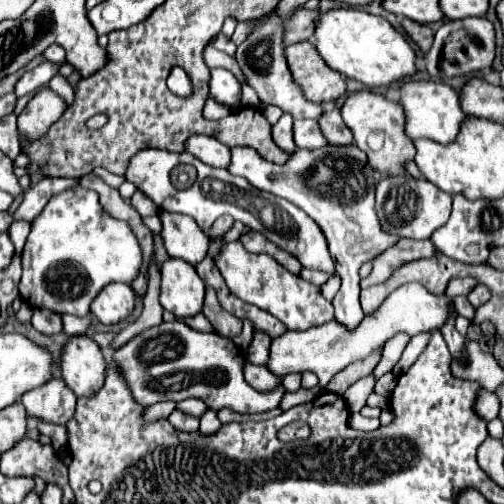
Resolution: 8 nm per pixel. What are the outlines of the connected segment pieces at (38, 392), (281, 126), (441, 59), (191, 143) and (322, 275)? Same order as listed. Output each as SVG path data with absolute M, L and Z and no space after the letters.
M50 380L46 388L34 388L34 392L26 392L22 396L22 404L28 416L34 416L42 422L66 424L76 410L76 396L64 384L64 380Z
M284 112L284 114L280 116L280 120L272 126L274 142L276 142L282 150L286 150L286 152L294 152L294 150L296 150L296 144L294 144L294 140L292 140L292 124L294 124L294 118L292 118L288 112Z
M488 18L448 20L438 28L434 36L434 44L424 58L426 58L426 70L432 78L454 78L490 68L496 58L494 24Z
M194 134L186 140L184 148L204 164L212 164L216 168L226 168L226 164L230 162L230 148L226 148L222 142L214 140L212 136Z
M302 268L300 276L302 276L304 280L314 282L314 284L320 284L320 286L330 278L330 274L328 274L328 272L322 272L322 270L308 270L308 268Z

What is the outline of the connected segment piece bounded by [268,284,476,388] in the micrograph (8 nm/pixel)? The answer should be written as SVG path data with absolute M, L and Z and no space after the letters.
M404 284L396 292L392 292L372 316L364 316L364 320L354 330L348 330L338 320L332 320L302 332L286 332L286 336L274 340L270 346L268 368L278 376L310 370L318 376L318 386L324 388L340 370L344 370L356 360L364 360L366 356L380 352L384 344L396 334L404 332L408 336L416 336L420 332L440 330L452 314L472 320L474 312L476 310L466 296L434 296L420 284Z

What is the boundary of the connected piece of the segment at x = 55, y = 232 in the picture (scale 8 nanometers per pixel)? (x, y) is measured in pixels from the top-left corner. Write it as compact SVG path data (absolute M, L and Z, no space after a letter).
M82 186L64 190L54 196L42 214L32 222L32 232L28 234L24 252L22 252L22 280L20 280L20 296L32 308L46 308L58 314L72 316L88 316L92 300L100 294L100 290L112 282L132 284L142 270L142 248L138 244L136 234L130 224L118 218L112 218L100 204L96 192L86 190Z

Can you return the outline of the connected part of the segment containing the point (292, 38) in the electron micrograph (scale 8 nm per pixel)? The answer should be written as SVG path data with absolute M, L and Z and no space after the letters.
M298 10L294 14L294 20L290 20L290 24L286 24L286 44L294 44L294 42L304 42L304 40L312 40L314 32L316 32L316 24L318 24L318 10Z

